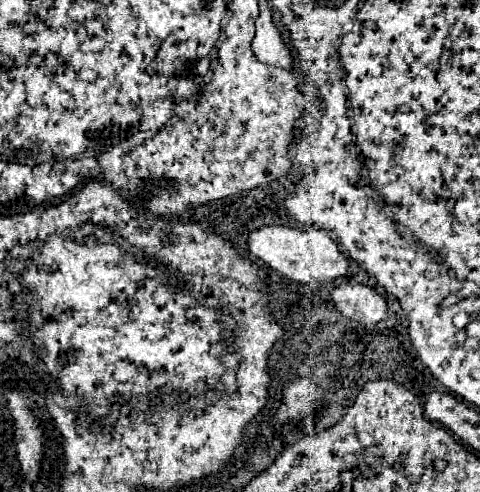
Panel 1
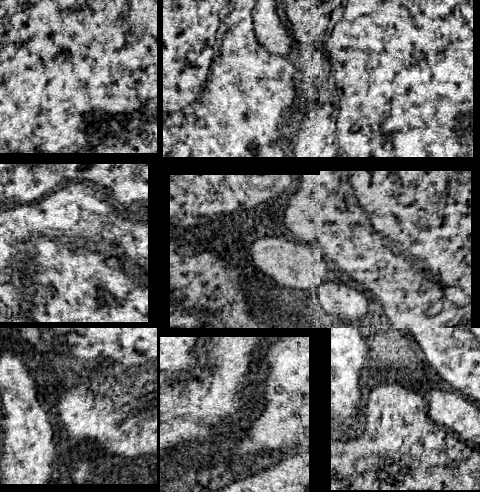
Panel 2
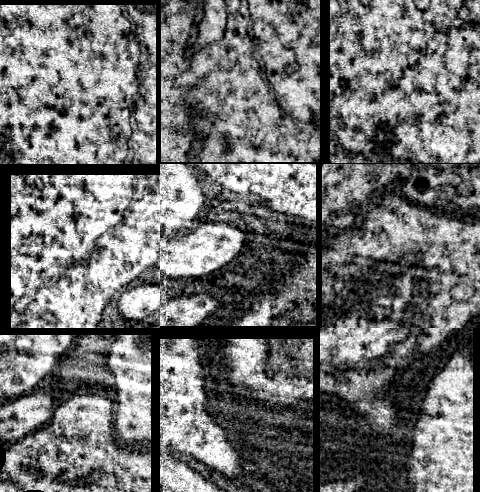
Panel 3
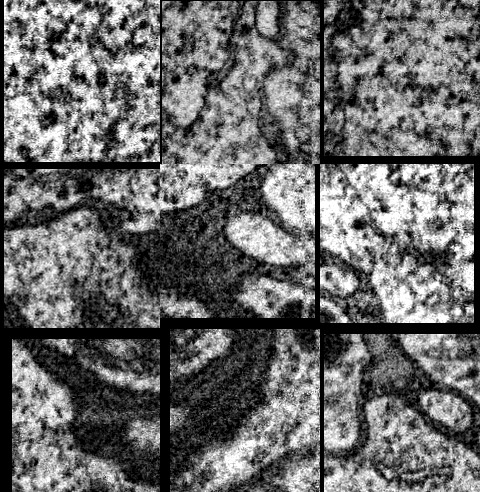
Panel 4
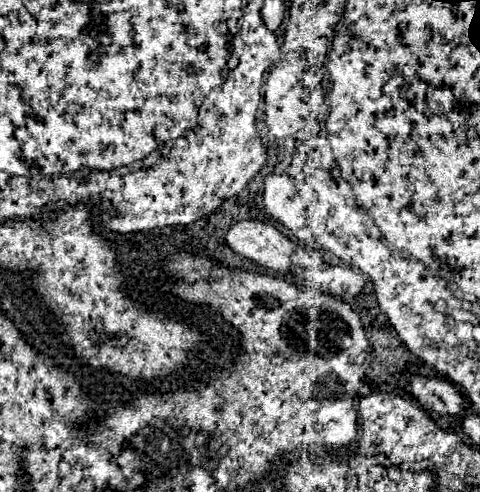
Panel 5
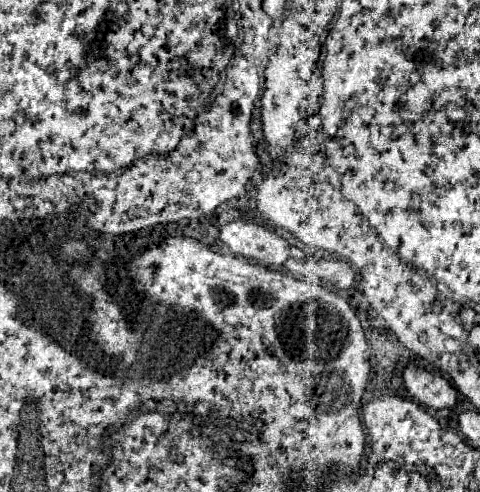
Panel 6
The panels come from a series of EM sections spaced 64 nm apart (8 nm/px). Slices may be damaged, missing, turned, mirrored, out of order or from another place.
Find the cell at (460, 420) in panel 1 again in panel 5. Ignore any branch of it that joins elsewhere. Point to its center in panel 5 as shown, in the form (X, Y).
(443, 397)

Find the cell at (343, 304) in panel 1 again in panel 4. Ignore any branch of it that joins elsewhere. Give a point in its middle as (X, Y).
(338, 281)

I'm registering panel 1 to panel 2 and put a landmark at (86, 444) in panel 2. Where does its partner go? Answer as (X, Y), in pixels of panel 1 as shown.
(89, 453)

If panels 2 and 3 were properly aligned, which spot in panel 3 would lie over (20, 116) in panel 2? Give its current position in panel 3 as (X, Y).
(460, 123)

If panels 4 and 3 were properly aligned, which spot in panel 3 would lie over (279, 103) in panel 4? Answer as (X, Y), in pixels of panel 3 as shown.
(202, 100)

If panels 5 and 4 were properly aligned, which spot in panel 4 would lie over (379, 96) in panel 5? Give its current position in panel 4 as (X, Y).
(382, 86)

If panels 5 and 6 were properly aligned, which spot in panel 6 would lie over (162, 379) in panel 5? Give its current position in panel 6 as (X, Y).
(160, 376)

